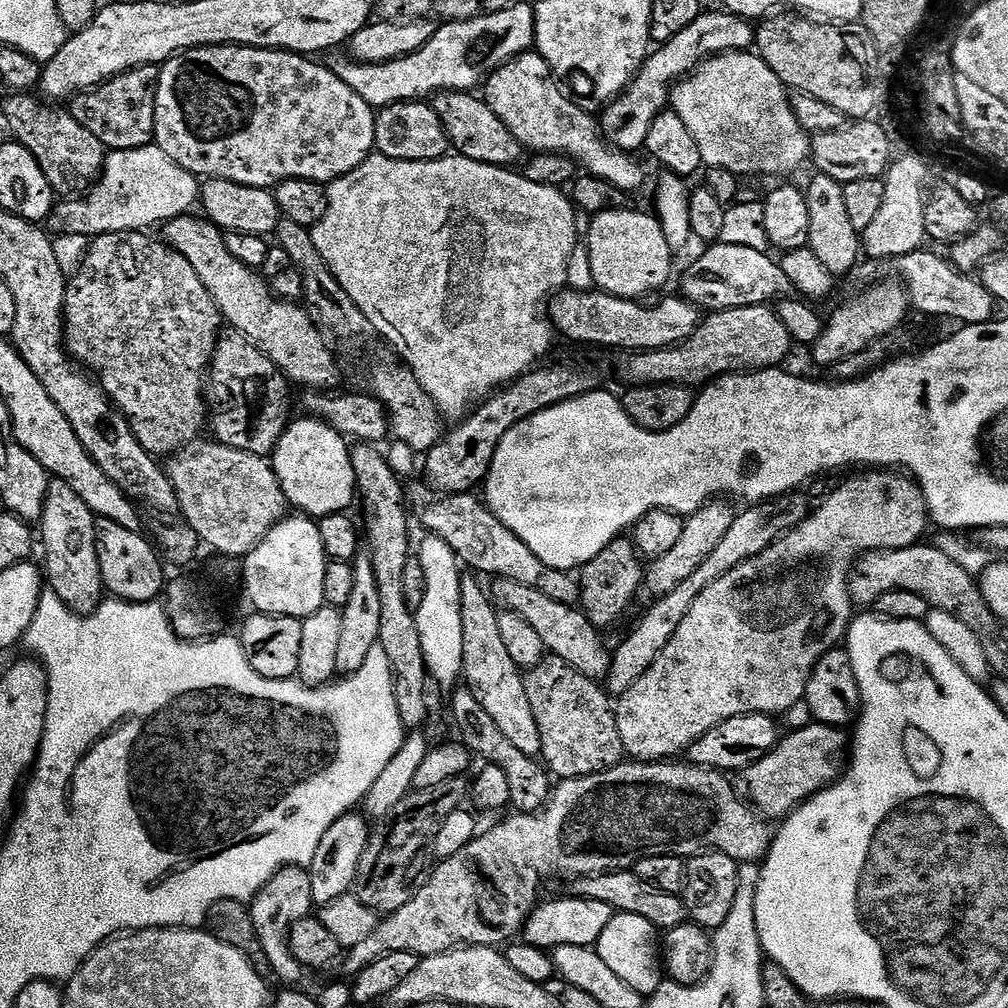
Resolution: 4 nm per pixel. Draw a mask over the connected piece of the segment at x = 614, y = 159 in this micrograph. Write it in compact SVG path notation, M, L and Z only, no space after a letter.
M529 50L489 74L482 85L482 99L488 103L490 110L494 110L494 114L498 114L498 118L502 118L506 130L510 130L510 134L514 134L514 138L518 138L525 149L536 154L553 152L556 156L567 156L587 175L597 176L618 186L623 192L635 194L644 184L644 168L636 161L637 157L609 144L604 138L599 119L595 115L592 117L586 109L579 108L566 93L560 92L556 83L558 80L550 65L541 58L539 52Z

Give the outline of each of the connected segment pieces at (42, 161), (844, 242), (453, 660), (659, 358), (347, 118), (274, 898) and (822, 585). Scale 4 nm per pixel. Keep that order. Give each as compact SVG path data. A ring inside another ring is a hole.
M32 94L9 95L5 99L8 101L4 104L4 120L16 135L13 136L15 143L26 146L26 150L38 158L38 166L42 166L42 174L46 174L46 182L50 182L53 193L60 198L79 197L91 189L103 172L105 146L82 126L82 122L75 120L67 107L49 106L43 99L34 97Z
M816 174L813 177L808 188L803 189L806 206L810 210L808 249L820 259L826 270L830 270L832 276L844 278L862 260L862 236L854 230L848 217L844 185L829 176Z
M431 534L423 538L425 540L418 544L418 558L422 562L422 574L426 574L426 598L422 598L422 606L418 606L415 613L418 638L422 642L422 658L426 658L429 677L437 685L440 683L442 687L448 688L447 690L452 690L457 687L464 670L462 610L460 609L462 568L456 562L448 564L450 553L446 542L442 542L442 538Z
M765 305L746 306L744 309L726 310L705 315L688 340L669 348L655 348L653 352L638 352L627 357L624 372L628 375L628 384L656 385L682 384L687 386L703 386L716 379L717 376L758 372L762 368L783 365L784 359L794 349L794 341L782 318L776 310Z
M219 44L218 46L206 46L205 48L191 48L185 52L179 52L171 56L160 68L160 81L156 87L156 105L154 106L154 144L161 148L182 170L192 173L197 178L209 180L229 180L238 182L242 186L254 186L255 188L275 189L276 185L290 178L302 178L313 180L325 186L332 181L350 174L350 170L364 161L367 156L373 155L376 147L374 138L374 126L376 125L376 112L338 74L332 72L327 63L315 64L315 59L298 52L281 52L278 48L247 48L241 44Z
M283 868L274 874L266 886L250 901L250 911L254 930L258 930L258 942L262 942L262 950L266 954L270 965L271 975L276 975L284 986L296 986L306 969L292 958L292 951L288 945L288 935L292 928L302 918L313 915L314 905L310 890L310 874L304 868Z
M860 470L849 478L845 484L840 484L820 505L813 507L807 518L798 526L794 526L782 538L778 538L769 548L762 550L754 558L734 566L730 574L722 574L690 606L690 610L682 618L682 626L674 630L674 638L666 642L666 650L658 654L654 666L626 690L624 696L615 701L616 721L618 722L618 734L624 743L625 753L636 762L668 762L676 756L687 751L690 745L706 730L714 730L718 722L726 722L726 718L738 718L738 714L766 714L773 718L790 710L790 706L801 703L806 694L806 682L810 682L812 667L826 654L831 648L837 647L847 637L848 626L854 619L854 605L852 595L848 589L848 578L852 575L852 569L856 566L859 557L868 552L889 552L895 548L908 548L911 544L921 543L925 539L924 531L930 528L930 517L928 507L924 501L924 495L920 485L912 479L911 475L905 474L900 470Z

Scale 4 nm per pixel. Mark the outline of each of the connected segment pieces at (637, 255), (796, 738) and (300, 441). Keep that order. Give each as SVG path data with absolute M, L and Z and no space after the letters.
M626 207L599 212L591 217L592 225L586 237L596 288L615 296L625 296L628 300L636 300L647 292L661 291L672 276L674 256L674 249L666 242L666 234L655 215L632 211L631 207Z
M813 722L804 728L785 731L779 742L776 743L773 752L758 758L758 762L754 762L750 768L743 769L742 777L744 776L745 782L748 783L747 799L754 805L756 811L769 821L783 821L785 816L790 815L794 809L807 802L810 797L818 795L822 790L835 784L844 775L849 759L850 736L843 728Z
M319 418L293 419L270 457L284 496L293 509L313 518L348 512L358 496L349 441Z

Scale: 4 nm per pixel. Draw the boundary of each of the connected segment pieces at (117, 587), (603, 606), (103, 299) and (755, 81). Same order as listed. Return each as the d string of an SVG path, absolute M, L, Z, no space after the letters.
M97 519L96 545L98 566L102 570L102 582L109 597L131 604L161 599L166 588L166 579L164 580L166 564L147 535L126 530L126 526L118 526L118 522Z
M617 538L608 543L591 562L579 569L580 603L579 607L588 615L588 620L597 628L604 630L611 620L620 616L620 611L632 600L632 595L644 584L645 565L638 555L633 541Z
M140 230L135 232L111 232L105 236L95 237L91 241L80 268L68 280L66 302L64 303L64 347L68 349L69 356L77 364L98 377L104 393L108 395L108 399L128 419L128 425L132 428L136 441L153 456L164 458L169 454L176 454L187 449L191 445L188 444L191 440L197 439L196 441L199 441L201 439L199 436L203 428L205 431L206 421L209 419L205 376L212 363L212 355L216 349L216 339L220 337L222 331L222 317L214 298L210 298L210 290L206 290L206 286L202 286L202 278L198 278L194 266L190 266L190 262L186 262L186 258L182 258L182 254L178 254L174 249L169 248L163 239L151 240L148 236L151 235Z
M755 51L722 52L704 60L695 72L689 72L683 80L672 85L670 108L682 118L683 124L698 141L698 151L708 168L730 170L741 178L784 176L802 167L804 160L806 164L809 159L810 136L794 114L789 89Z

